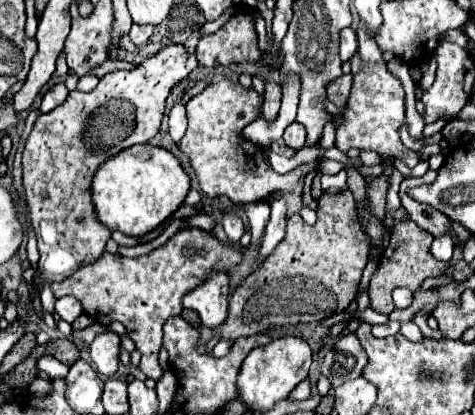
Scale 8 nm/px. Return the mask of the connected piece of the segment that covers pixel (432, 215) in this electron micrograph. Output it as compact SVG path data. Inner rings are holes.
M429 170L423 178L405 178L401 182L401 188L399 188L399 196L401 196L401 206L409 212L411 220L417 222L423 230L431 232L433 236L441 236L447 232L447 226L449 226L449 220L445 214L441 214L439 210L431 208L431 206L425 206L421 202L415 202L407 192L409 188L413 186L421 186L421 184L431 184L433 180L437 178L437 172Z

